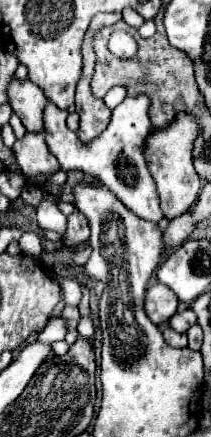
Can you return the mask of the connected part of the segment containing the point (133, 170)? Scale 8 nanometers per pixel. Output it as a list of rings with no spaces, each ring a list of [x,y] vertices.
[[[127,96],[113,110],[107,130],[101,136],[97,136],[95,140],[91,140],[91,144],[85,144],[79,140],[79,136],[75,132],[71,132],[65,126],[67,112],[55,108],[55,104],[49,102],[45,108],[45,142],[51,150],[51,154],[59,160],[60,171],[54,173],[46,181],[43,191],[44,199],[55,204],[58,203],[59,199],[52,198],[60,197],[60,190],[66,182],[67,172],[81,170],[87,176],[95,176],[103,186],[107,186],[111,192],[115,192],[115,196],[139,218],[159,222],[163,218],[163,212],[159,208],[159,196],[157,196],[153,178],[151,178],[151,174],[145,166],[145,158],[143,158],[143,140],[153,130],[153,124],[147,116],[147,108],[149,108],[147,96],[135,96],[135,98]]]

